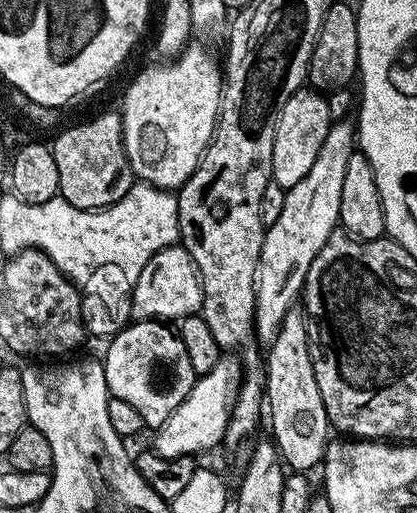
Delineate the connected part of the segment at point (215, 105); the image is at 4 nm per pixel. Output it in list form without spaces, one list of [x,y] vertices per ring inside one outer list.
[[[190,43],[180,56],[168,62],[157,62],[154,68],[145,68],[129,84],[125,101],[119,105],[125,153],[134,177],[146,180],[153,188],[179,190],[195,174],[205,153],[205,147],[213,140],[217,118],[221,115],[221,89],[223,72],[213,65],[209,52],[201,44]]]

